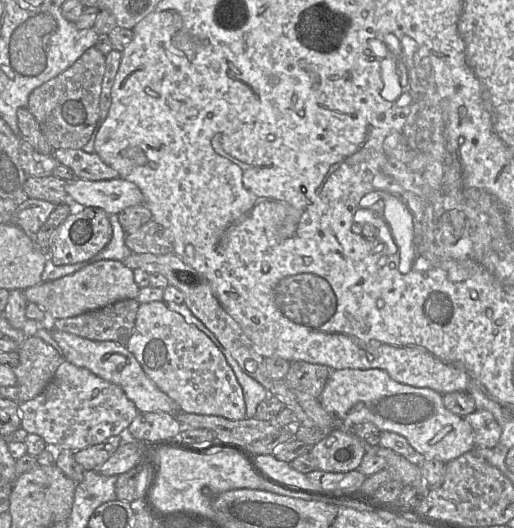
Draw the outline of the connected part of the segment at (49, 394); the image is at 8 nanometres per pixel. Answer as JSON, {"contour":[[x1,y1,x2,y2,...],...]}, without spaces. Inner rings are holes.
{"contour":[[66,360,39,395,19,406,21,427,27,433,39,435,52,449,72,451,102,443,111,436,125,436,130,423,140,413,121,387]]}

